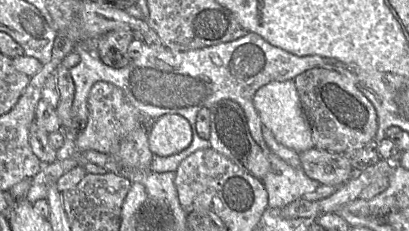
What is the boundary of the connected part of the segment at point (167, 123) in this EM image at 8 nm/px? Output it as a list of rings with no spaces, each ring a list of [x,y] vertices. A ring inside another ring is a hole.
[[[165,114],[153,121],[149,129],[149,148],[160,157],[176,155],[192,142],[192,127],[179,115]]]

